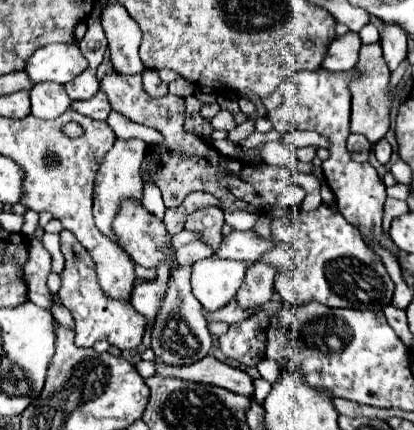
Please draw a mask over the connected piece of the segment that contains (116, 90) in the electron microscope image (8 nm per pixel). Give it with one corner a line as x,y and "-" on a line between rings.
110,72
102,82
100,90
108,96
112,108
130,118
132,122
146,124
156,128
164,140
158,146
148,146
148,154
142,160
142,178
152,180
160,192
166,208
180,206
184,198
194,192
210,192
220,200
222,212
236,212
246,210
250,214
256,212
272,212
278,208
280,196
292,186
292,174
290,168
284,166
270,166
270,164
242,164
234,158
224,158
216,148
210,148
204,140
186,134
184,132
184,98
166,94
164,98
150,98
142,86
140,74
136,76
122,76
116,72

